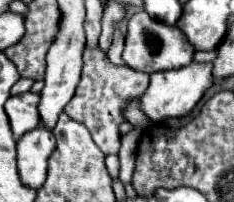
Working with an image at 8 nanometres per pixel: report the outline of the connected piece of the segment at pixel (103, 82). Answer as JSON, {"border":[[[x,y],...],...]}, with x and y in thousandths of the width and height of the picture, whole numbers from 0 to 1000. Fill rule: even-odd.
{"border":[[[372,238],[355,248],[355,356],[346,356],[346,406],[329,426],[329,455],[312,495],[278,525],[278,564],[303,594],[329,594],[372,624],[389,653],[406,713],[449,752],[449,762],[500,762],[517,723],[517,663],[509,624],[534,594],[526,545],[543,525],[543,495],[611,475],[611,455],[637,426],[637,376],[585,347],[560,347],[543,327],[491,327],[423,238]]]}

